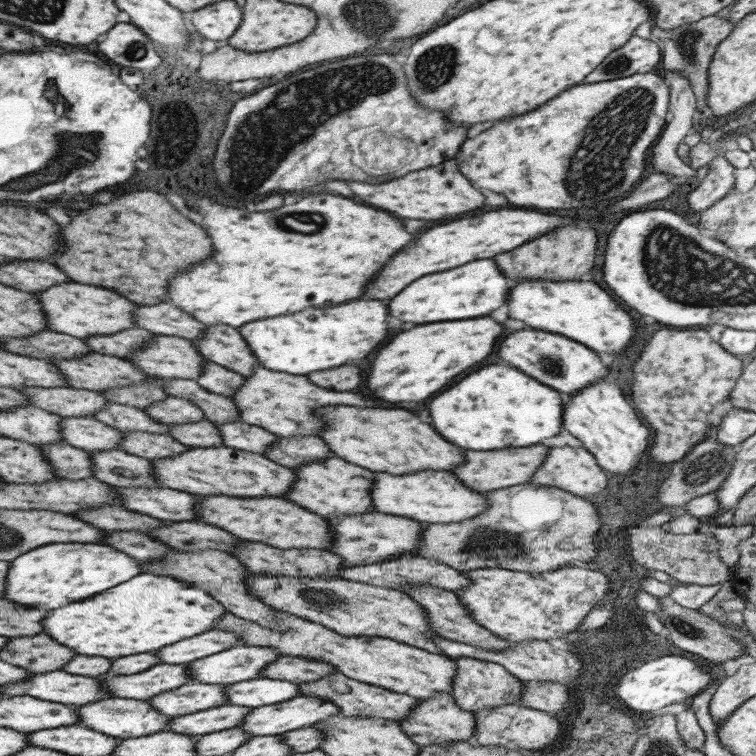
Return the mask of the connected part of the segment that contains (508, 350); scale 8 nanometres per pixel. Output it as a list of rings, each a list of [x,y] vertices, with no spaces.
[[[517,330],[507,334],[497,348],[497,356],[509,366],[521,370],[523,374],[535,378],[537,382],[553,388],[563,398],[569,398],[577,391],[593,385],[597,378],[607,377],[607,367],[586,346],[552,332],[537,330]]]

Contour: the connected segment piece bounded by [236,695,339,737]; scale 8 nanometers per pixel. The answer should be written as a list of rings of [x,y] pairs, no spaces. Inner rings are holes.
[[[297,695],[288,701],[252,708],[236,727],[241,727],[251,737],[279,735],[288,730],[310,727],[338,713],[335,703],[319,697]]]

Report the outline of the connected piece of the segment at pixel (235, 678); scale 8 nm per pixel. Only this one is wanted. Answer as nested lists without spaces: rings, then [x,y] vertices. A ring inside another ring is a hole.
[[[237,644],[188,663],[192,682],[230,685],[260,676],[260,670],[279,658],[273,647]]]

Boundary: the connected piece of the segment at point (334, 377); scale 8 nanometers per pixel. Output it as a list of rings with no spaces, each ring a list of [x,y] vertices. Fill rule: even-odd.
[[[339,366],[339,368],[331,368],[331,370],[319,370],[307,376],[309,382],[327,388],[327,390],[337,390],[337,392],[345,392],[345,390],[353,390],[361,384],[361,370],[355,366]]]

